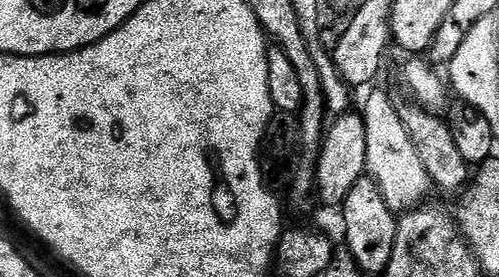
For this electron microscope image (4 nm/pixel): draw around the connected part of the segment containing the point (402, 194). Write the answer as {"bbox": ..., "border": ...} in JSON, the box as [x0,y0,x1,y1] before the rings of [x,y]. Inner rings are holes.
{"bbox":[365,90,431,213],"border":[[[370,90],[365,99],[365,124],[367,125],[367,165],[368,178],[379,185],[383,193],[383,201],[387,201],[387,209],[394,213],[411,211],[426,202],[425,194],[431,191],[427,177],[427,169],[423,169],[423,161],[419,161],[419,153],[415,153],[415,145],[411,145],[411,137],[407,137],[407,129],[403,129],[403,121],[399,121],[397,103],[389,100],[385,91]]]}

